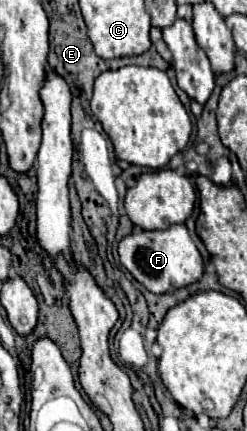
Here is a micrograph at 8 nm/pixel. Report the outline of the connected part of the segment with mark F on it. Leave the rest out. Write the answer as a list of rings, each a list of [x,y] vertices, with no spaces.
[[[182,223],[170,225],[164,231],[132,231],[118,243],[118,257],[132,277],[152,293],[166,293],[172,287],[186,287],[204,273],[202,255],[198,253],[186,225]]]

